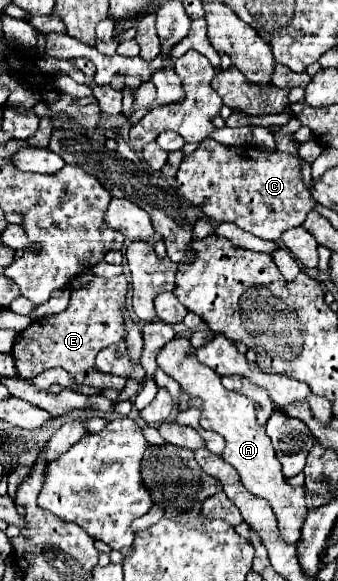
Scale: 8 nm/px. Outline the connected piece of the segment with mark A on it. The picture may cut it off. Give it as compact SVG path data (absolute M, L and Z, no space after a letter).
M183 336L173 338L157 354L157 364L167 376L171 376L181 386L181 396L179 396L179 410L181 412L189 408L191 398L201 398L201 402L203 402L201 428L213 430L225 438L227 446L225 446L225 452L221 454L223 460L239 472L239 478L249 492L253 492L259 498L265 498L271 504L271 508L279 520L279 530L281 530L283 540L287 544L299 544L301 526L303 526L305 514L307 514L305 492L301 486L289 486L287 484L287 480L281 472L281 464L275 458L271 440L265 434L265 428L259 426L259 422L255 418L253 400L249 400L243 394L225 390L221 384L221 378L215 372L211 372L211 370L205 372L205 366L197 360L195 348Z

